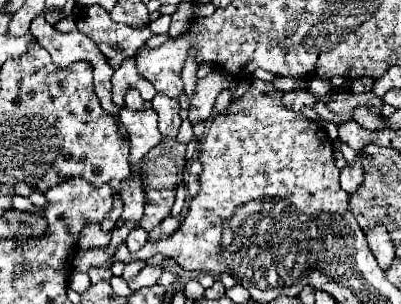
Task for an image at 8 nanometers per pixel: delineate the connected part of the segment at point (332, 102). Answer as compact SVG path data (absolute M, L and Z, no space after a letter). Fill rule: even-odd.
M333 89L325 97L317 99L313 107L315 107L315 111L319 113L321 119L343 125L345 121L353 119L353 109L355 107L369 107L373 113L381 113L379 107L383 107L383 101L379 97L375 97L373 91L353 93L353 91L337 91L337 89Z

